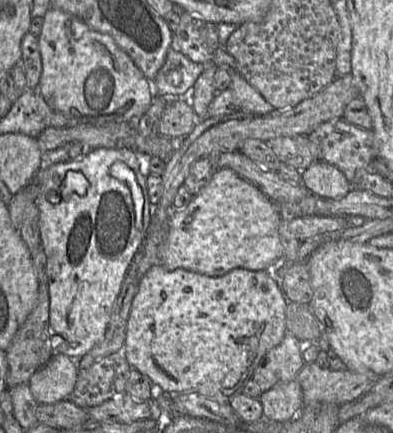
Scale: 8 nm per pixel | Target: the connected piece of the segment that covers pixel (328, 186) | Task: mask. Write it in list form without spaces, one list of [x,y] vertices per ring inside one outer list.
[[[316,161],[301,171],[301,184],[310,193],[324,198],[343,197],[353,188],[336,166],[323,161]]]

